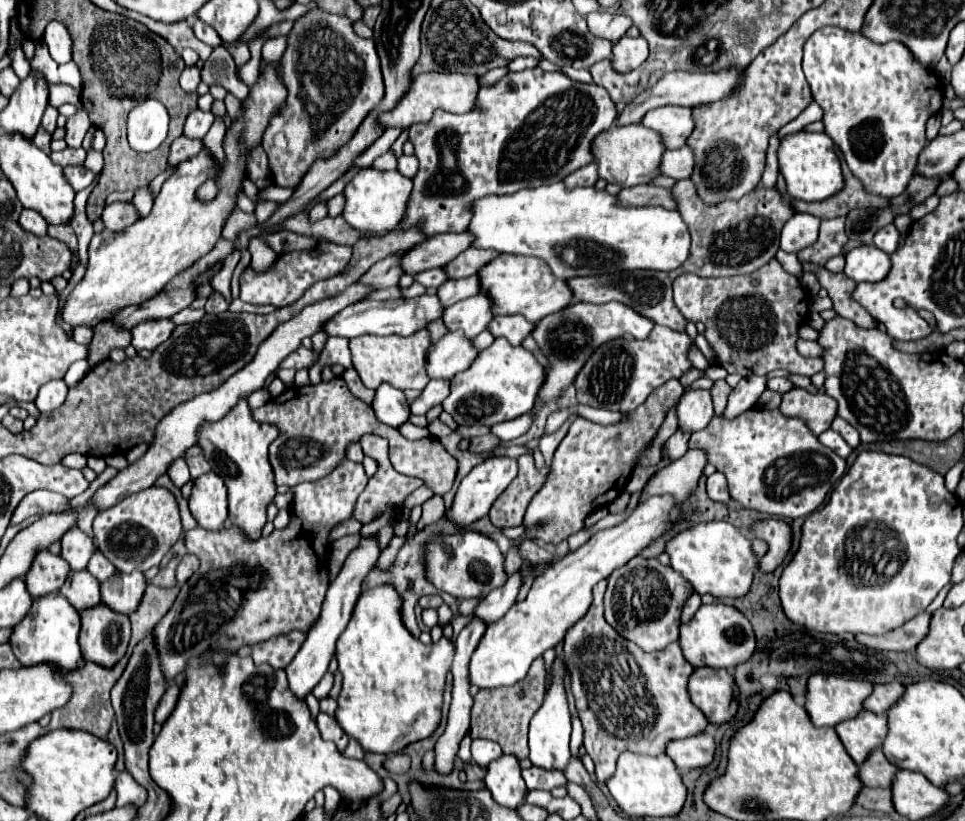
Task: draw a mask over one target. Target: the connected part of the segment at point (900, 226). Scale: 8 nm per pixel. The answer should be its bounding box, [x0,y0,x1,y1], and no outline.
[893,215,913,248]

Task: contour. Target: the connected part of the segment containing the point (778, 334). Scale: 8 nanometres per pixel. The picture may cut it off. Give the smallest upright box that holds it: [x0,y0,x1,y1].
[673,259,821,375]

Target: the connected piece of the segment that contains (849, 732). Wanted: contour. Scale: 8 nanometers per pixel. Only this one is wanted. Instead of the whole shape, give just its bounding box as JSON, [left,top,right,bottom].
[835,711,887,765]

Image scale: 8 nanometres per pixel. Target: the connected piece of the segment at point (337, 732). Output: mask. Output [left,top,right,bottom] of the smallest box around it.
[317,713,349,751]

